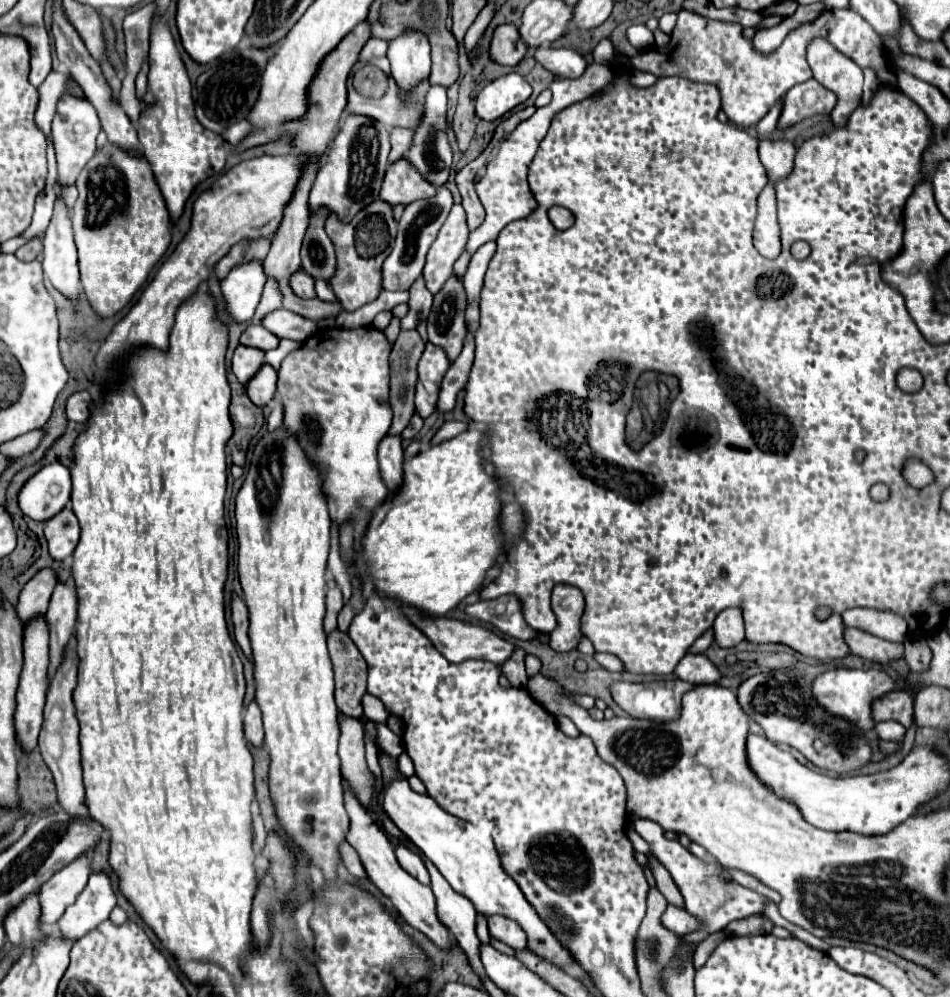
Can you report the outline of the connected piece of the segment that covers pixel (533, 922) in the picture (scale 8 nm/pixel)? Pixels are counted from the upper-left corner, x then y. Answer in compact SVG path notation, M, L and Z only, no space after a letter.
M395 778L385 786L383 810L399 826L399 830L405 836L409 836L409 840L413 840L413 844L419 846L421 852L435 864L435 868L451 884L451 888L457 890L459 894L467 896L473 902L477 912L481 912L485 916L501 914L501 916L517 920L529 936L527 948L531 952L547 958L549 962L553 962L555 966L559 966L563 970L569 968L569 972L575 978L583 976L583 972L579 970L579 966L575 964L571 954L561 946L561 942L557 942L557 938L551 934L551 930L543 924L543 920L537 916L537 912L525 900L519 886L513 882L513 878L509 878L503 872L499 854L497 854L493 838L491 838L491 822L483 820L479 824L471 824L471 822L465 822L465 820L445 812L431 796L417 794L415 790L411 790L407 778Z

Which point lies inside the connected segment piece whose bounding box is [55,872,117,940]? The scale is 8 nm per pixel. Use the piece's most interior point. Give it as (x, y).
(93, 905)

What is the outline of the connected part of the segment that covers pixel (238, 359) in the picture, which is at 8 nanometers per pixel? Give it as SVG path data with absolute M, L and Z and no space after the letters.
M237 346L235 354L233 354L233 374L239 382L249 382L257 370L263 366L263 356L265 352L259 348L251 348L251 346Z

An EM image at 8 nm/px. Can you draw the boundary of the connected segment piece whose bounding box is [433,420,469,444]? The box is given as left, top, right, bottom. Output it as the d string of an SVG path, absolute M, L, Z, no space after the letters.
M451 420L451 422L445 422L441 428L439 428L439 432L435 434L435 438L433 438L433 444L437 444L437 442L443 442L443 440L447 440L447 438L453 438L453 436L457 436L457 434L461 434L461 432L465 432L467 430L467 422L457 422L457 420Z

